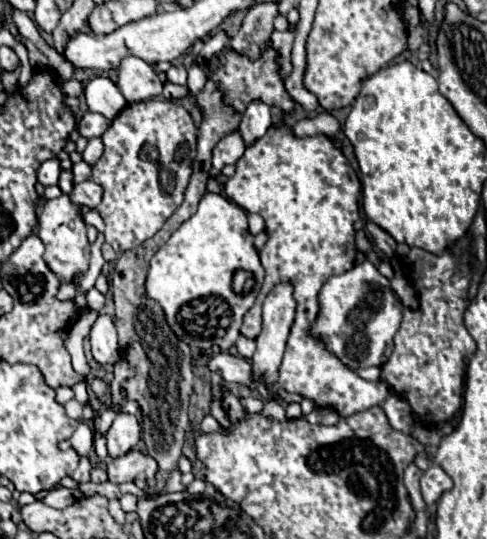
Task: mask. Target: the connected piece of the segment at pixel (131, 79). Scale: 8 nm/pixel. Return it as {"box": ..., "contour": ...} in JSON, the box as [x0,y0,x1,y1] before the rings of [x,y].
{"box":[118,56,162,102],"contour":[[[126,56],[118,66],[118,88],[128,102],[142,102],[162,94],[160,78],[136,56]]]}

